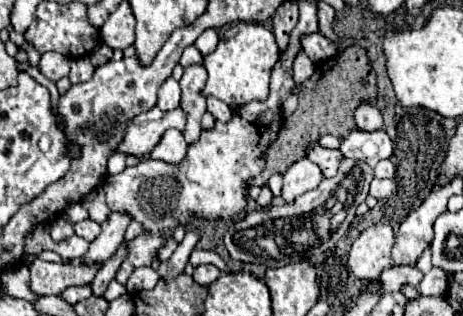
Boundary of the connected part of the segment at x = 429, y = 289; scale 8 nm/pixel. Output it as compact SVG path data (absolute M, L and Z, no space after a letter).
M433 267L429 273L425 273L419 291L423 295L443 295L447 291L447 273L439 267Z

